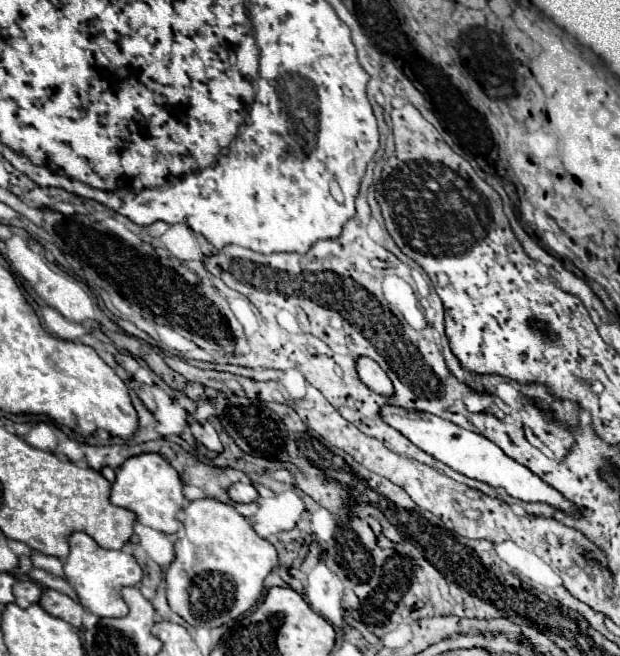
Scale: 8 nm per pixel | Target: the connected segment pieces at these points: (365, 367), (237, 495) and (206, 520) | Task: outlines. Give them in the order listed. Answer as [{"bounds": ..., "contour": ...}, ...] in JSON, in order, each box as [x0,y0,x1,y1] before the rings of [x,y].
[{"bounds":[357,356,393,396],"contour":[[[367,356],[357,358],[357,374],[359,374],[361,382],[365,386],[369,386],[373,392],[379,392],[379,394],[385,394],[385,396],[393,394],[393,384],[391,384],[389,376],[371,358],[367,358]]]},{"bounds":[229,482,259,502],"contour":[[[235,482],[229,488],[229,496],[233,498],[233,502],[255,502],[259,498],[259,492],[255,490],[255,486],[251,482]]]},{"bounds":[165,498,277,628],"contour":[[[215,498],[191,500],[189,506],[183,508],[181,520],[183,520],[183,532],[175,542],[177,556],[171,562],[169,570],[165,572],[169,606],[191,626],[205,626],[205,628],[223,626],[257,604],[263,592],[265,576],[277,566],[277,550],[269,540],[257,536],[257,532],[251,530],[247,518],[241,516],[231,504],[219,502]]]}]

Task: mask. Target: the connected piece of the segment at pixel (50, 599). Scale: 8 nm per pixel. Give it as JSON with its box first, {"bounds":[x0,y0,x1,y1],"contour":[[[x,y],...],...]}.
{"bounds":[39,590,85,628],"contour":[[[45,590],[39,604],[51,614],[51,616],[57,616],[57,618],[63,618],[65,622],[69,622],[71,626],[75,628],[81,628],[83,622],[83,614],[85,614],[85,608],[81,606],[81,602],[75,602],[73,598],[69,598],[67,594],[61,594],[57,590]]]}

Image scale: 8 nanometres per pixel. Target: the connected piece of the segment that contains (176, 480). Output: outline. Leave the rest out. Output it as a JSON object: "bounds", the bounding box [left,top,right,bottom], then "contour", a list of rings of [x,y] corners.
{"bounds":[111,452,185,534],"contour":[[[157,452],[137,454],[127,458],[125,464],[117,468],[117,480],[111,488],[111,502],[115,506],[133,510],[137,514],[139,524],[145,524],[165,534],[175,534],[181,528],[179,512],[185,502],[183,482],[177,470],[173,470],[173,466],[169,466],[169,462],[161,454]]]}

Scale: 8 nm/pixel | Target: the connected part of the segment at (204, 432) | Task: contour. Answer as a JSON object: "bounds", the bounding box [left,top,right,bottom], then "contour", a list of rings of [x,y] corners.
{"bounds":[189,420,223,452],"contour":[[[193,420],[193,422],[189,424],[189,428],[191,428],[195,440],[201,442],[205,448],[209,448],[209,450],[213,450],[213,452],[221,452],[221,450],[223,450],[219,436],[217,436],[215,428],[213,428],[209,422],[197,422],[197,420]]]}

